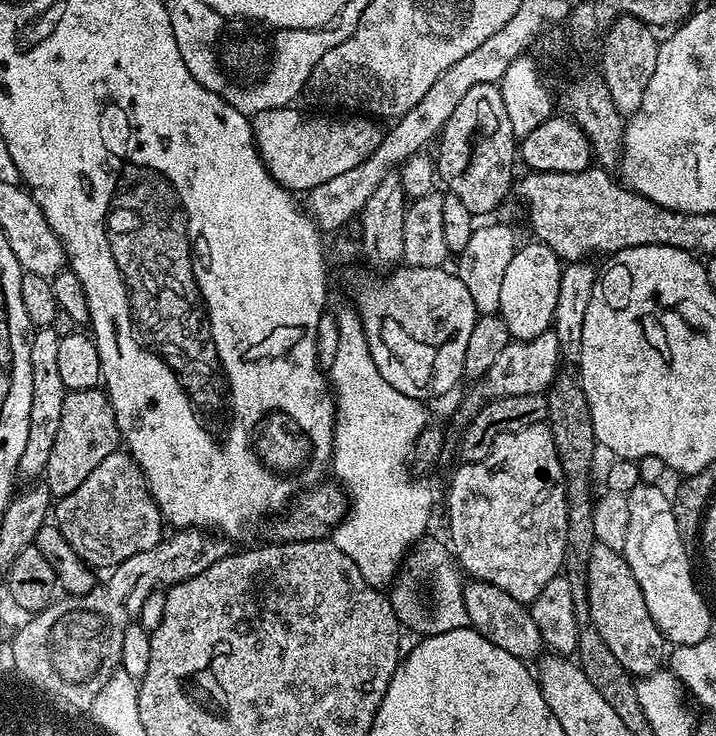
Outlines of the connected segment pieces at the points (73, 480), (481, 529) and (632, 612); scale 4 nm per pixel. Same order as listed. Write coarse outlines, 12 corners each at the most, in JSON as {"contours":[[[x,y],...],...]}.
{"contours":[[[107,391],[68,392],[43,479],[69,496],[122,437]],[[547,423],[448,488],[450,551],[531,605],[561,575],[568,488]],[[596,543],[595,629],[633,678],[661,671],[666,641],[623,552]]]}

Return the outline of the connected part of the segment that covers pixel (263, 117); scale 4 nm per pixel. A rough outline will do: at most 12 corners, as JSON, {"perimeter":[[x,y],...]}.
{"perimeter":[[262,110],[252,139],[306,194],[362,166],[384,132],[363,114]]}

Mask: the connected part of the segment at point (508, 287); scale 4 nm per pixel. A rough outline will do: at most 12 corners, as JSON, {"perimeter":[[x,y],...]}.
{"perimeter":[[521,243],[498,315],[512,340],[552,328],[562,261]]}

